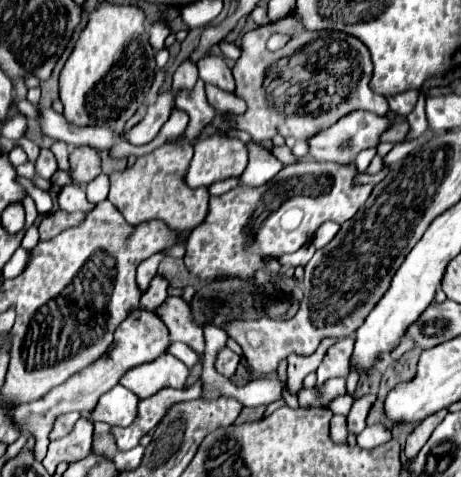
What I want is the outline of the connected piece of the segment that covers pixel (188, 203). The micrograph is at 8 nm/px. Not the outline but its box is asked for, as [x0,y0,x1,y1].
[109,80,213,230]

